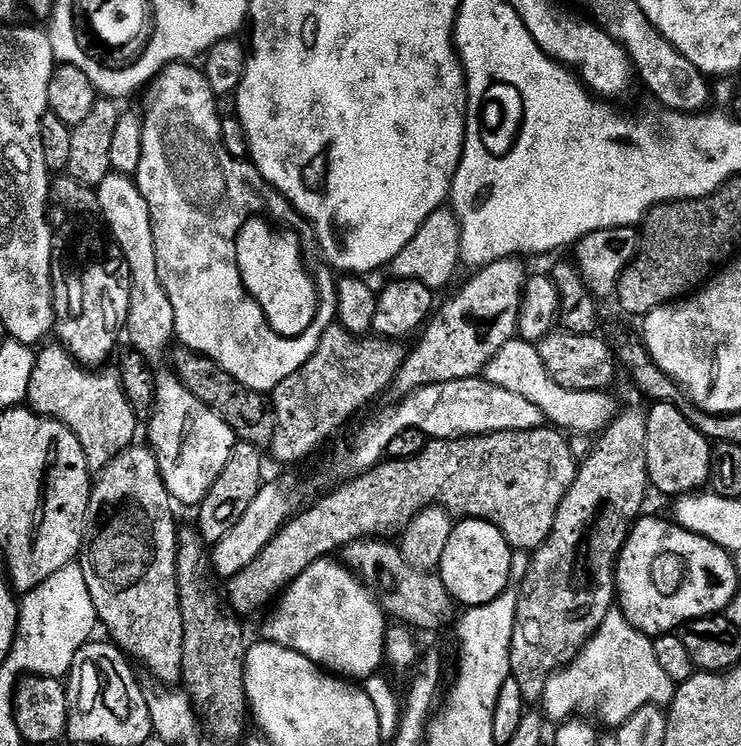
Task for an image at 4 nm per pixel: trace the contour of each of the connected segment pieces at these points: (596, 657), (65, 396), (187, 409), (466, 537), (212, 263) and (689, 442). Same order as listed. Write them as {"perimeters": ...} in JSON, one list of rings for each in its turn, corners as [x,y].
{"perimeters":[[[[619,610],[608,612],[602,622],[602,626],[592,635],[592,639],[581,650],[579,656],[567,668],[560,669],[556,675],[549,678],[546,682],[546,690],[542,701],[543,715],[549,721],[567,722],[577,714],[597,712],[612,727],[609,729],[616,730],[634,714],[638,714],[638,710],[647,707],[648,704],[657,706],[671,705],[672,699],[676,697],[678,685],[670,682],[670,677],[662,671],[662,666],[654,655],[652,642],[653,637],[646,635],[645,632],[639,632],[624,617],[623,612]]],[[[47,344],[36,352],[27,407],[40,416],[65,424],[78,438],[82,454],[86,454],[89,472],[99,474],[114,458],[133,447],[135,441],[132,439],[136,436],[138,417],[124,393],[121,373],[85,367],[63,344]]],[[[172,370],[156,372],[156,406],[147,424],[147,443],[156,455],[166,490],[177,505],[199,506],[230,459],[232,448],[237,444],[236,435],[214,410],[190,394]]],[[[464,518],[453,527],[450,542],[446,542],[446,550],[442,550],[438,575],[457,605],[469,604],[472,610],[478,610],[509,588],[513,553],[506,538],[493,524]]],[[[181,62],[179,64],[171,65],[164,69],[155,80],[152,81],[150,87],[147,89],[148,95],[148,113],[143,113],[142,123],[144,129],[142,130],[142,162],[138,166],[136,175],[134,177],[136,185],[140,188],[142,198],[146,198],[146,206],[150,210],[150,218],[152,219],[152,229],[154,230],[154,250],[158,258],[158,278],[162,278],[162,286],[166,290],[166,294],[170,298],[170,306],[174,306],[174,326],[176,327],[176,336],[179,343],[183,347],[190,349],[192,352],[199,352],[201,356],[209,356],[214,362],[218,362],[218,366],[222,366],[222,370],[226,370],[234,378],[238,378],[238,382],[242,382],[242,386],[246,386],[251,392],[258,392],[261,394],[271,394],[283,380],[288,380],[290,374],[294,374],[300,367],[302,367],[310,357],[312,357],[317,346],[320,344],[320,339],[326,335],[329,328],[333,327],[334,321],[337,319],[336,314],[336,290],[328,290],[326,286],[326,278],[322,280],[324,286],[324,310],[320,315],[320,326],[316,326],[312,332],[296,332],[296,334],[286,334],[282,330],[278,330],[272,320],[270,314],[266,312],[262,300],[254,294],[252,286],[248,284],[244,272],[242,272],[242,264],[240,264],[240,238],[242,238],[242,226],[246,226],[246,222],[250,219],[250,214],[266,214],[266,200],[280,200],[282,208],[278,208],[276,212],[282,212],[285,218],[297,218],[298,213],[293,208],[290,201],[284,197],[281,192],[268,185],[260,176],[260,171],[256,169],[251,163],[236,160],[228,153],[222,138],[222,121],[220,115],[216,113],[216,96],[210,90],[210,82],[204,76],[203,71],[199,67],[193,66],[188,62]]],[[[653,403],[647,409],[646,462],[651,487],[664,496],[679,498],[699,493],[712,479],[714,448],[674,404]]]]}

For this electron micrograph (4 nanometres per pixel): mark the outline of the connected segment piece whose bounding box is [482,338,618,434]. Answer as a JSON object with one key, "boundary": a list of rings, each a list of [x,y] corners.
{"boundary":[[[513,338],[506,342],[506,346],[502,346],[502,350],[498,350],[498,354],[494,354],[491,362],[484,367],[482,376],[494,386],[510,390],[510,394],[522,394],[522,398],[526,398],[526,402],[534,402],[534,406],[538,406],[538,410],[542,410],[557,429],[572,434],[600,434],[618,415],[618,407],[608,397],[607,391],[571,392],[558,386],[558,382],[550,378],[546,366],[542,366],[539,347],[526,340]]]}

